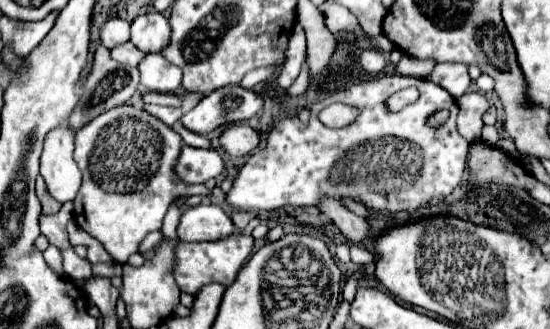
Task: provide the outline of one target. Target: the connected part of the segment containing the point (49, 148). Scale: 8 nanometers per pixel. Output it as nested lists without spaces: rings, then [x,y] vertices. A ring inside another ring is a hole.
[[[61,124],[47,134],[41,154],[41,176],[49,194],[61,204],[73,200],[81,186],[81,172],[73,160],[73,140],[73,128]]]

